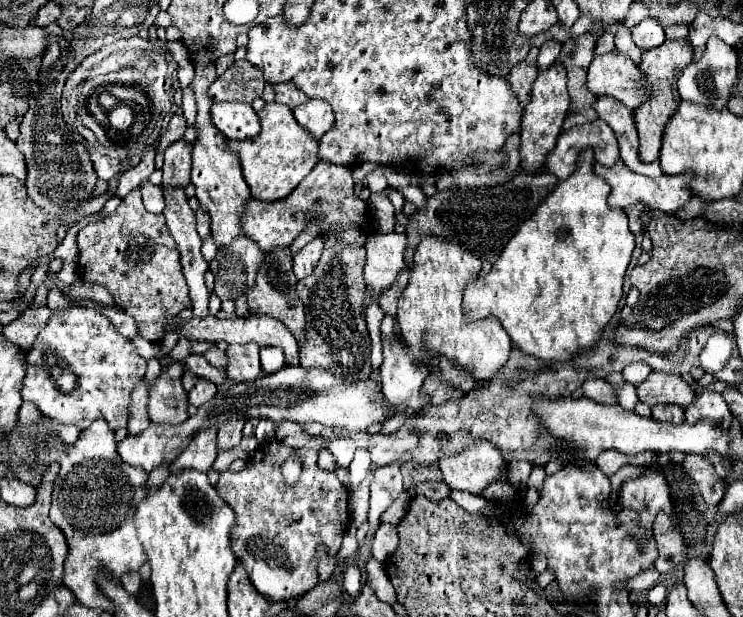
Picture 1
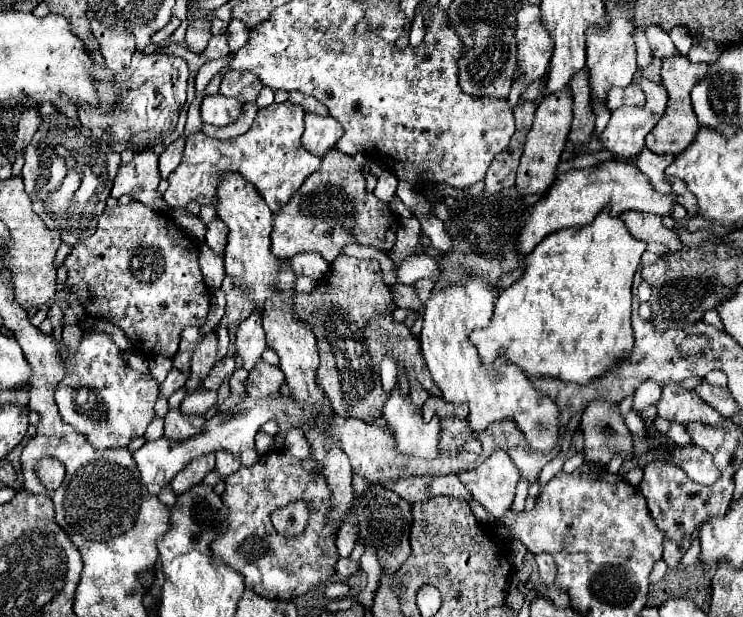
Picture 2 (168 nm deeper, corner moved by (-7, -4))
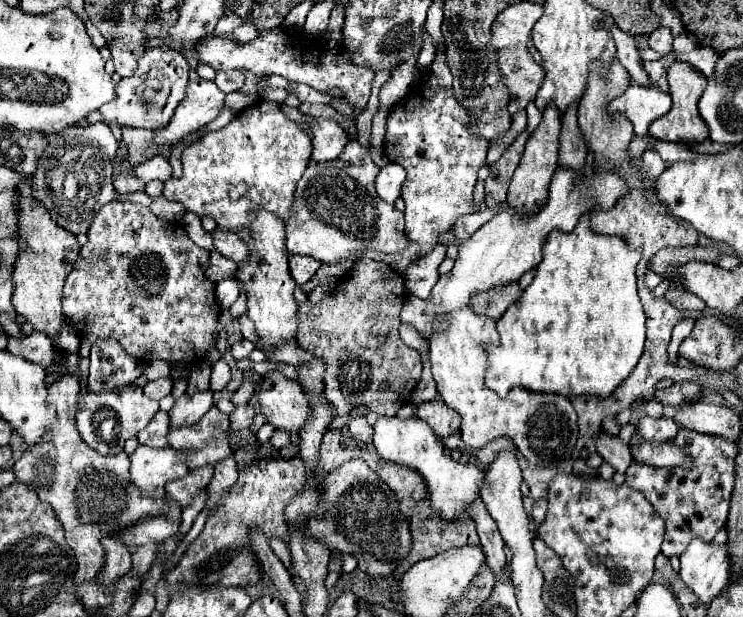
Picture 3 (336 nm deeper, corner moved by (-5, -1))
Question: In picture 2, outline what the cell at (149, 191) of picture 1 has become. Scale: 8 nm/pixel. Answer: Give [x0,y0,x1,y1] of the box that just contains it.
[111,149,169,211]

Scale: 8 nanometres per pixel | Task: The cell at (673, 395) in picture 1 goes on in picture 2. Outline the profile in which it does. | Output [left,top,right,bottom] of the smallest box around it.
[657,383,723,425]

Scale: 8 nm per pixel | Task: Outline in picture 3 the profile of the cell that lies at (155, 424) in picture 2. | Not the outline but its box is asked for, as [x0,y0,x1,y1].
[137,412,169,446]

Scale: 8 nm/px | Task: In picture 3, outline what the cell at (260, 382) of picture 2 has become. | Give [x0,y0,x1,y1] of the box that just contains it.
[255,372,309,432]

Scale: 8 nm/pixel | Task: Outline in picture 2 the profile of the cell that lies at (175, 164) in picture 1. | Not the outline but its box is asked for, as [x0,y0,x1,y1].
[163,101,321,213]

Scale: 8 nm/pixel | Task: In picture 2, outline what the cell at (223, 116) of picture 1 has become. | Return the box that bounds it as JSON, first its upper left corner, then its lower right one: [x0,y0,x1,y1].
[201,95,241,125]

